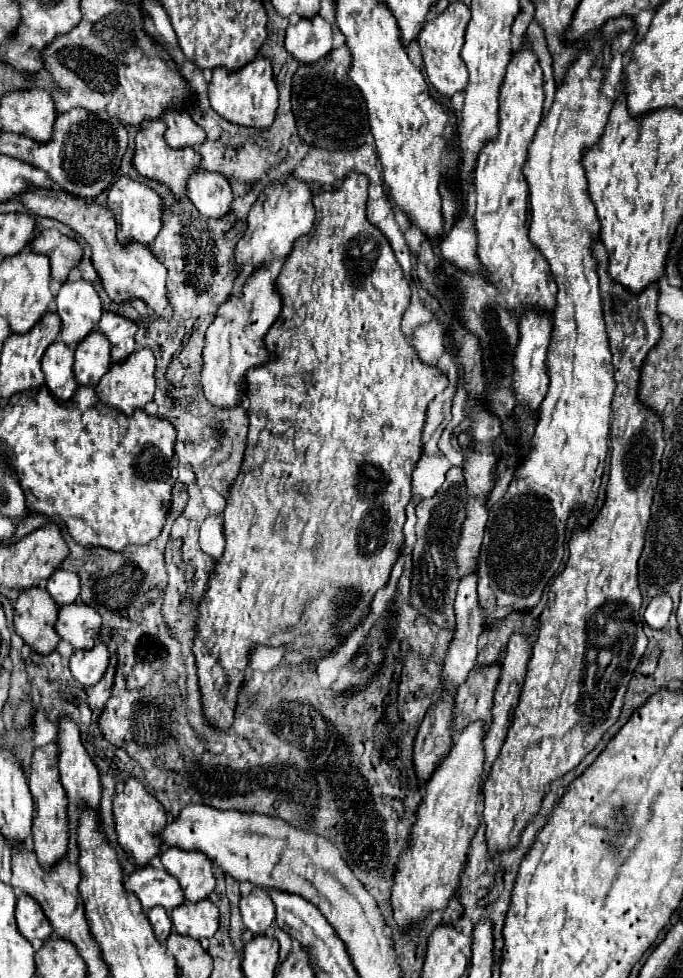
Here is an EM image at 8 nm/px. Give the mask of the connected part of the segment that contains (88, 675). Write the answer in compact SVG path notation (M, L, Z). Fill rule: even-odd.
M102 641L96 643L88 651L76 651L70 657L72 677L76 681L80 681L82 685L96 685L108 667L108 659L110 659L110 655Z

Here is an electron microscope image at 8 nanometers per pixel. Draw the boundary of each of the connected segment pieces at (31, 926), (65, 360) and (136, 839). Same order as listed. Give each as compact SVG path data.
M22 895L18 899L16 923L20 935L24 935L24 939L28 939L30 943L44 943L52 935L52 927L44 917L44 911L40 911L40 905L28 895Z
M62 341L52 343L42 357L46 387L58 401L68 401L78 387L72 373L72 365L74 365L74 351Z
M130 777L124 785L124 789L114 797L114 819L116 819L116 833L122 849L130 859L134 859L136 865L144 867L160 855L162 851L162 839L160 831L166 827L166 811L164 807L144 789L140 781Z

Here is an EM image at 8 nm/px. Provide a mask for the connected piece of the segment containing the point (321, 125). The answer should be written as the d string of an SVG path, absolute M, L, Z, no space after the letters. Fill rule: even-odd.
M342 45L332 49L324 59L300 65L292 77L292 111L296 117L300 137L320 149L356 149L364 145L366 135L370 133L368 111L362 99L360 89L346 77L348 67L352 65L352 57L348 55L348 47Z

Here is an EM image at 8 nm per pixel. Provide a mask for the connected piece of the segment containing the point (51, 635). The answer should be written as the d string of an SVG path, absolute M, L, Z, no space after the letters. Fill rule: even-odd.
M24 589L14 603L14 631L40 653L54 651L60 637L56 635L56 603L52 597L40 589Z

